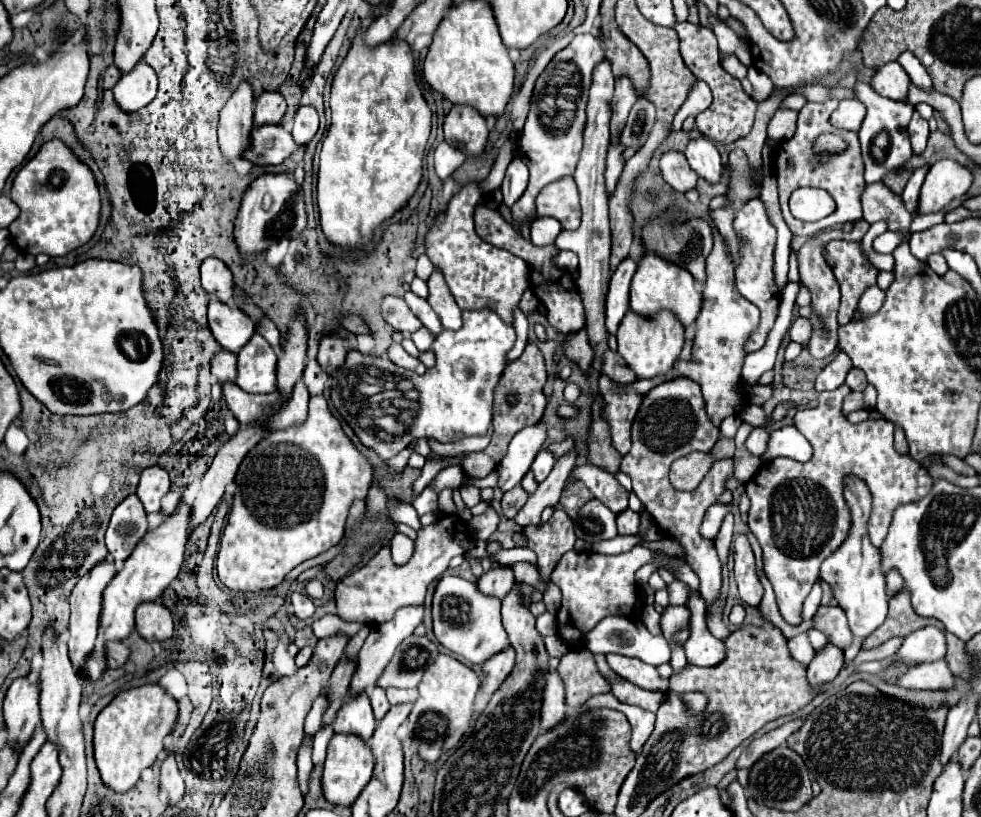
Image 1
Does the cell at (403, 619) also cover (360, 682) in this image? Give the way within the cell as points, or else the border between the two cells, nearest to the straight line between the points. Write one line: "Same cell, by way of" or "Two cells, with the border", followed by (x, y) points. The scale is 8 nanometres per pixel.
Same cell, by way of (385, 644)

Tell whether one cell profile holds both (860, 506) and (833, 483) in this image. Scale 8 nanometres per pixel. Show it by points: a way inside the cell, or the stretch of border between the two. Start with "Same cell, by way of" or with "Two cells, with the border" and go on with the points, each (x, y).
Two cells, with the border (844, 542), (849, 536), (852, 525), (851, 510), (844, 496), (845, 481), (850, 475), (859, 475), (868, 485), (872, 495), (868, 534), (873, 544)

